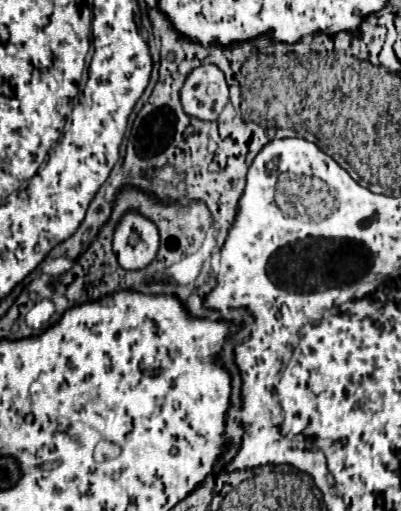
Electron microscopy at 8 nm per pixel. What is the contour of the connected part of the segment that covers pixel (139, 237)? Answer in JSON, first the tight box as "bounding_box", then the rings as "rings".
{"bounding_box":[114,209,156,269],"rings":[[[136,209],[126,211],[114,231],[114,253],[118,255],[118,263],[124,269],[142,269],[156,257],[156,251],[156,225]]]}

